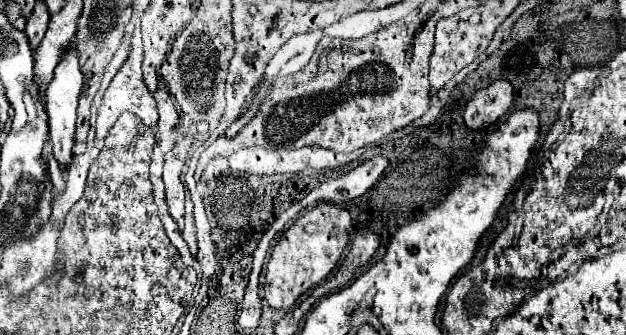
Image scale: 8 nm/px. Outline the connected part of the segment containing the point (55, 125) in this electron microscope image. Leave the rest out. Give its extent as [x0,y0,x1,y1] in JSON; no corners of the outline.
[45,51,83,171]

